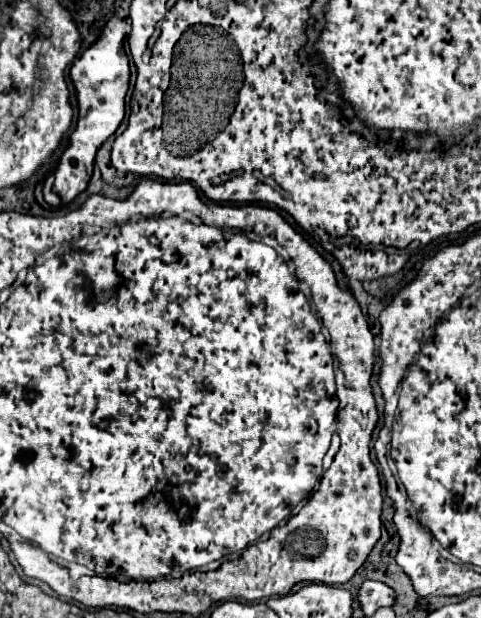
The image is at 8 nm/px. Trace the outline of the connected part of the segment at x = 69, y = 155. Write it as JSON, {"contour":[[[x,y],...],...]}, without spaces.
{"contour":[[[113,16],[103,26],[99,38],[71,64],[69,78],[77,92],[77,124],[69,136],[69,146],[63,150],[59,166],[55,170],[53,191],[61,198],[61,206],[69,204],[87,188],[93,172],[93,160],[99,146],[115,134],[125,116],[125,97],[129,88],[129,56],[123,48],[129,24],[119,16]]]}

